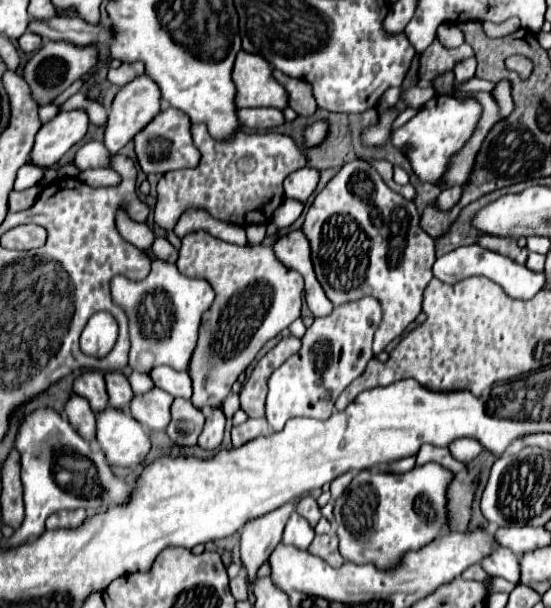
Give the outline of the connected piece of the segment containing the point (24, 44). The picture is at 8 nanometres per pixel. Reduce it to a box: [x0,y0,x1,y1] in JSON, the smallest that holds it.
[19,31,43,53]

